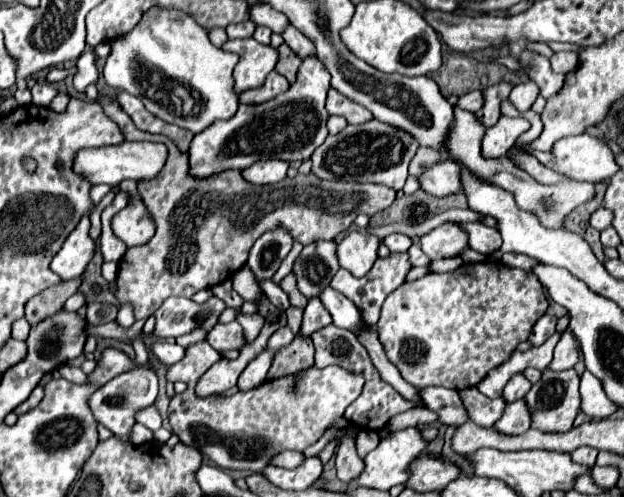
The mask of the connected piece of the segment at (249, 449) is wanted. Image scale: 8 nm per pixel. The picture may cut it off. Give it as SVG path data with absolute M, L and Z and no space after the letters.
M201 340L197 344L191 344L185 348L185 358L181 362L177 362L175 366L171 366L167 370L167 380L172 382L185 382L187 390L183 394L177 394L171 398L169 404L169 424L175 436L179 436L179 440L185 446L197 448L199 452L203 452L205 456L209 456L219 468L227 468L227 470L249 470L249 472L263 472L269 466L269 460L281 452L281 450L291 450L291 448L307 448L311 444L315 444L323 432L327 430L327 426L341 418L343 412L347 410L347 406L361 394L363 390L363 376L353 374L353 372L345 372L343 368L337 366L329 366L323 370L317 370L315 366L307 372L301 374L301 380L297 382L293 376L287 378L279 378L279 380L271 380L261 384L259 388L247 390L247 392L237 392L229 398L215 398L215 396L207 396L207 398L199 398L195 396L193 388L197 384L197 380L219 360L219 352L215 348L209 346L207 340Z

